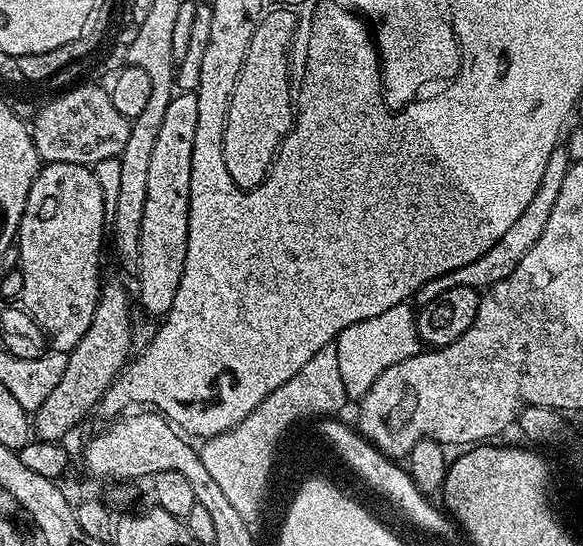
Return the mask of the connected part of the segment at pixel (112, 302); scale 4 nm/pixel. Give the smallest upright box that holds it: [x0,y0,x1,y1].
[31,280,133,442]

